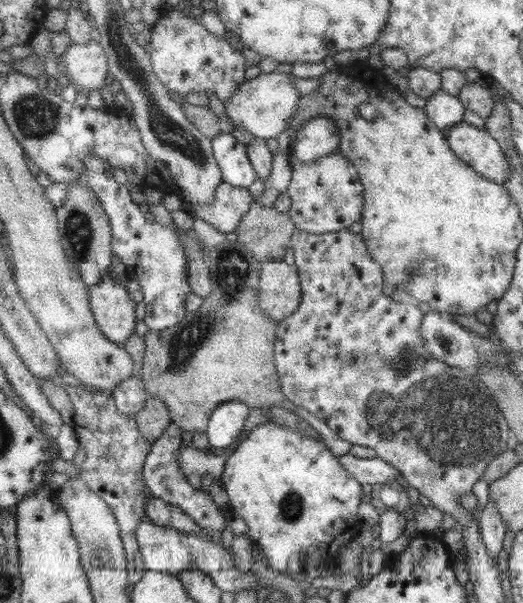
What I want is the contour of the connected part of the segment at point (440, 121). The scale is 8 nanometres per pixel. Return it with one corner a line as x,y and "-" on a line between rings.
441,89
432,93
422,108
440,131
459,123
465,111
457,96
449,95

